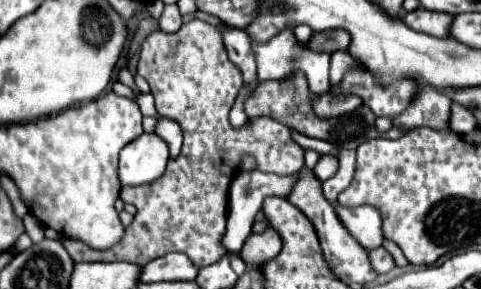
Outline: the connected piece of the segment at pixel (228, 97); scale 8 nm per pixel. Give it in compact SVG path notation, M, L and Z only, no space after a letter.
M194 20L184 24L178 32L168 34L162 30L152 32L140 50L140 62L138 62L138 74L146 78L150 84L150 92L156 100L156 110L162 118L170 118L182 126L184 132L184 144L178 158L168 162L166 172L162 178L146 184L146 186L132 186L122 188L120 198L124 202L132 202L136 206L134 222L126 228L126 234L118 246L112 246L110 250L90 250L86 244L78 240L66 240L64 246L74 258L74 262L132 262L138 266L144 266L146 262L160 258L168 252L182 252L186 254L194 266L204 268L214 264L226 250L220 246L220 238L226 232L226 210L228 210L228 186L232 178L240 170L240 162L244 156L252 156L256 160L256 170L260 172L272 172L278 176L290 176L298 172L304 166L304 150L294 142L290 136L290 128L280 124L278 120L270 116L258 116L250 118L248 124L234 128L230 124L230 108L236 100L236 94L242 86L242 72L240 68L230 62L222 38L218 38L218 30L214 26Z

